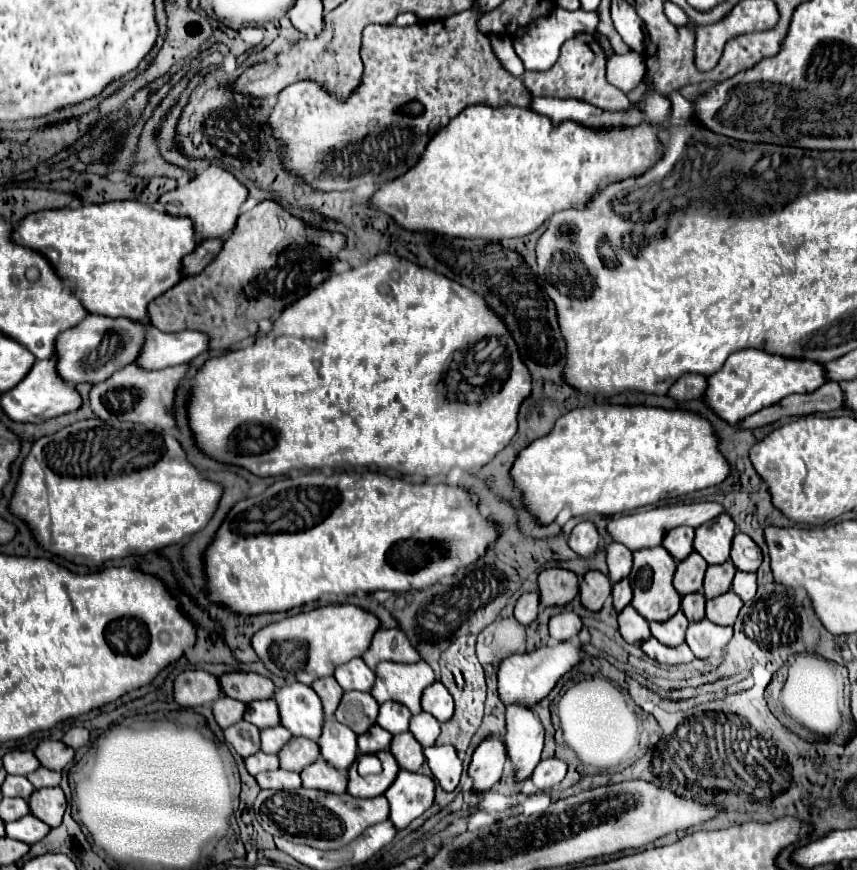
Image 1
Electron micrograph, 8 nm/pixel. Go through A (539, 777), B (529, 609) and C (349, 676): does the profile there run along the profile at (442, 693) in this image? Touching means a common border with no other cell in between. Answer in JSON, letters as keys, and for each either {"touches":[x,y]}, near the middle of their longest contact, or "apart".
{"A":"apart","B":"apart","C":"apart"}

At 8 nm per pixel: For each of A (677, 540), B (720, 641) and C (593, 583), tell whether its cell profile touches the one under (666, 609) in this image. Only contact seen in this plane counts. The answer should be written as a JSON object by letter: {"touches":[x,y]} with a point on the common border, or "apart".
{"A":{"touches":[669,553]},"B":"apart","C":"apart"}

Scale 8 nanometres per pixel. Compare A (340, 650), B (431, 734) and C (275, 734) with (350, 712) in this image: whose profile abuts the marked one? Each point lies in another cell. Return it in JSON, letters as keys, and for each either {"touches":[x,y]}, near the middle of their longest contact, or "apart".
{"A":"apart","B":"apart","C":"apart"}

